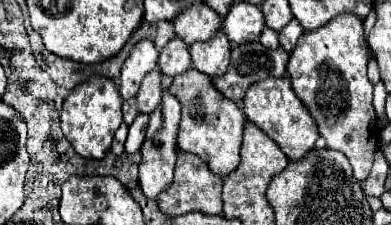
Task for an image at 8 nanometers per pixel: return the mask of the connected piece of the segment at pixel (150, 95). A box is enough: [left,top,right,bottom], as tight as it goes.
[136,70,162,114]

